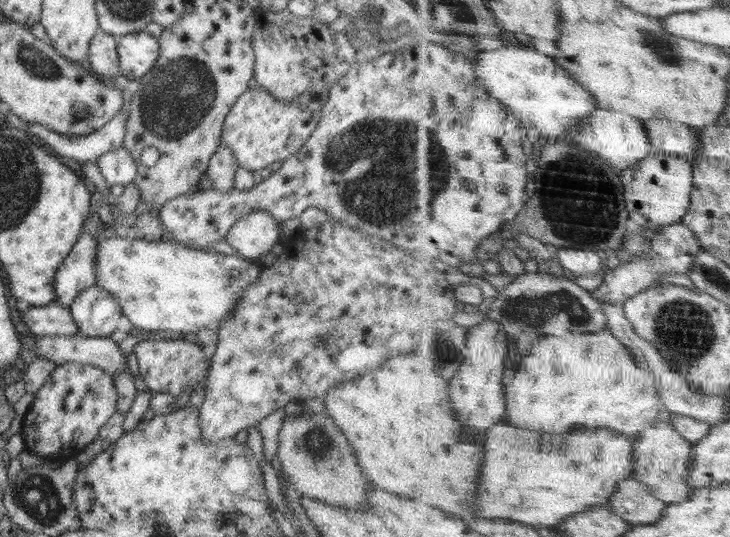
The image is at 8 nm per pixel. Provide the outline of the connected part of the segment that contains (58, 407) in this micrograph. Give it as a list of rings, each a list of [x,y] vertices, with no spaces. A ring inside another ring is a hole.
[[[66,363],[57,366],[46,382],[35,392],[32,406],[23,415],[21,435],[24,439],[27,453],[36,457],[54,456],[59,460],[76,457],[88,444],[99,438],[99,430],[110,416],[117,411],[118,391],[110,373],[91,365]]]

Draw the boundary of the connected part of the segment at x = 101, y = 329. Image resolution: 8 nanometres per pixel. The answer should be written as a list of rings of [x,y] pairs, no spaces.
[[[96,284],[78,294],[69,308],[85,337],[110,338],[123,316],[116,297]]]

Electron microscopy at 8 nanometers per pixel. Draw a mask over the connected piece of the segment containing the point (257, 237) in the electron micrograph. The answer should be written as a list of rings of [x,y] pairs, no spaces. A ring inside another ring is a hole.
[[[254,211],[237,220],[225,236],[226,242],[246,259],[257,261],[279,240],[277,220],[267,212]]]

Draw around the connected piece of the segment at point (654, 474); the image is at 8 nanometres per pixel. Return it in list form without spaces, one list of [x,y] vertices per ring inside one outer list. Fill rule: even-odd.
[[[660,419],[659,424],[635,436],[635,478],[649,484],[657,497],[671,503],[690,500],[696,492],[691,485],[695,444],[688,441],[669,419]]]

